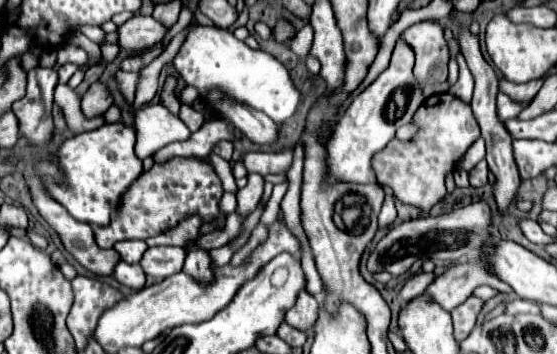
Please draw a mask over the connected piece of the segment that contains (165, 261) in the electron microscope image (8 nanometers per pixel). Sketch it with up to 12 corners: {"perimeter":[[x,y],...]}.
{"perimeter":[[151,247],[141,259],[145,275],[165,279],[183,269],[183,247]]}

